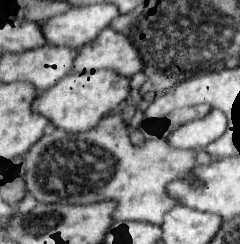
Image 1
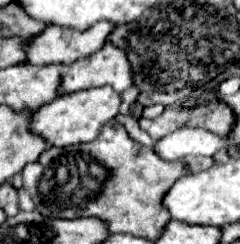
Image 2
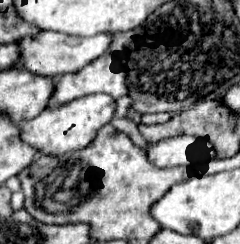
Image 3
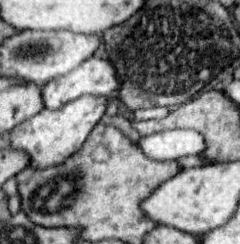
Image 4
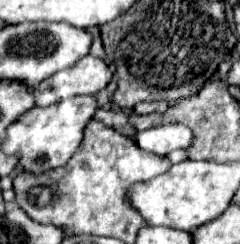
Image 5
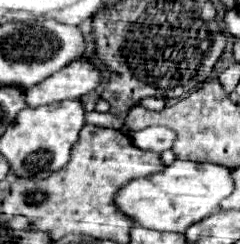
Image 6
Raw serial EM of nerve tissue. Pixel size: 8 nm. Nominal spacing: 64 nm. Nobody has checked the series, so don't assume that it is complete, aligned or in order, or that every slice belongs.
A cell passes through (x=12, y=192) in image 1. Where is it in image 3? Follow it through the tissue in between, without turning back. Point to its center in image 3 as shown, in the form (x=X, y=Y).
(x=0, y=199)

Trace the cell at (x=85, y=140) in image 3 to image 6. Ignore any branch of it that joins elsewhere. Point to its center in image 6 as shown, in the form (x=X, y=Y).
(x=39, y=143)

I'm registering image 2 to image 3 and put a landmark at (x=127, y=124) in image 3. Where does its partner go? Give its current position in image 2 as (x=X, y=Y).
(x=125, y=117)

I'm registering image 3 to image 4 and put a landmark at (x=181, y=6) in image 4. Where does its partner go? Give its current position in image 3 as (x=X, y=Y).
(x=188, y=11)

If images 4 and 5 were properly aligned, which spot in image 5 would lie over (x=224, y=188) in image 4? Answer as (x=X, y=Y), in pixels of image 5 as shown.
(x=224, y=184)

